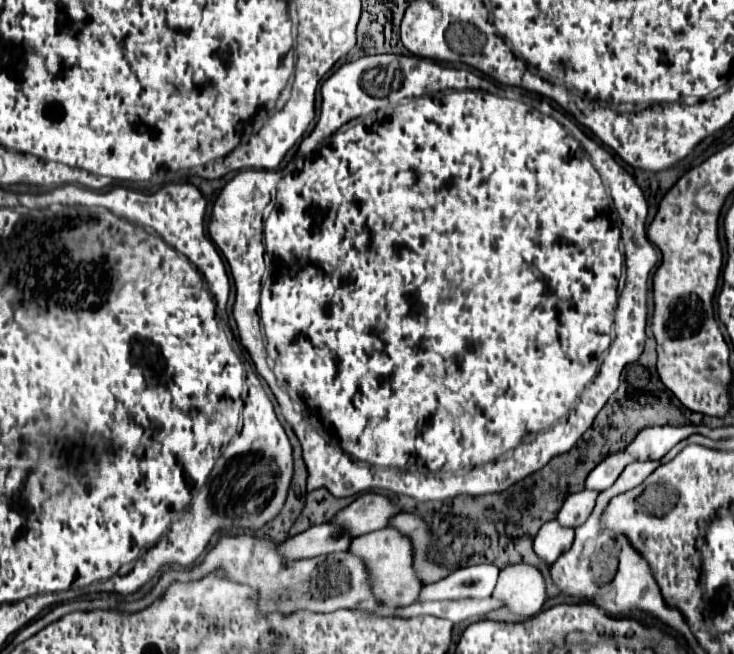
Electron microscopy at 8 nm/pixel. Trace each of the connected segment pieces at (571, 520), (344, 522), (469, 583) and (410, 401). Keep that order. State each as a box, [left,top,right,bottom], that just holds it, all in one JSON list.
[[556,489,598,529],[332,493,398,537],[418,565,498,603],[210,55,658,503]]

